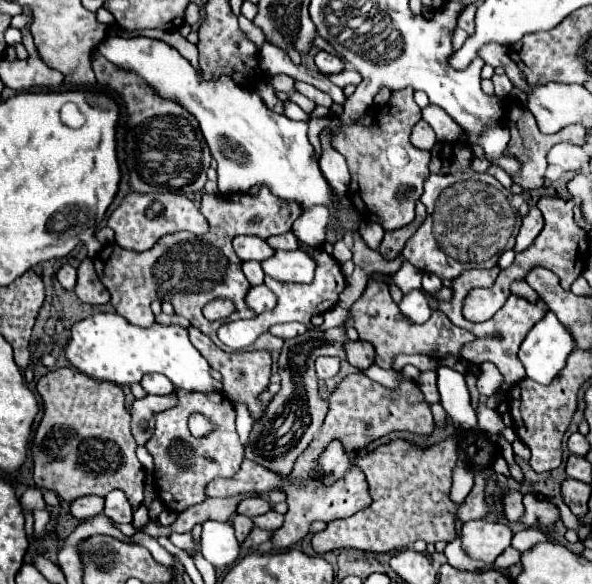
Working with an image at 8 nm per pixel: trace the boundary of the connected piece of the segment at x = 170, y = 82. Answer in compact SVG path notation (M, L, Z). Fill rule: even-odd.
M116 36L106 38L98 50L114 66L140 76L160 98L180 104L198 120L212 158L218 162L216 182L220 194L244 194L252 186L268 186L274 196L296 202L302 210L318 204L326 206L330 210L330 228L336 234L348 234L360 226L360 216L348 198L334 198L330 184L322 178L322 170L314 158L314 146L308 140L306 122L290 122L290 118L272 112L254 90L238 86L232 78L218 76L206 80L178 50L162 40Z

